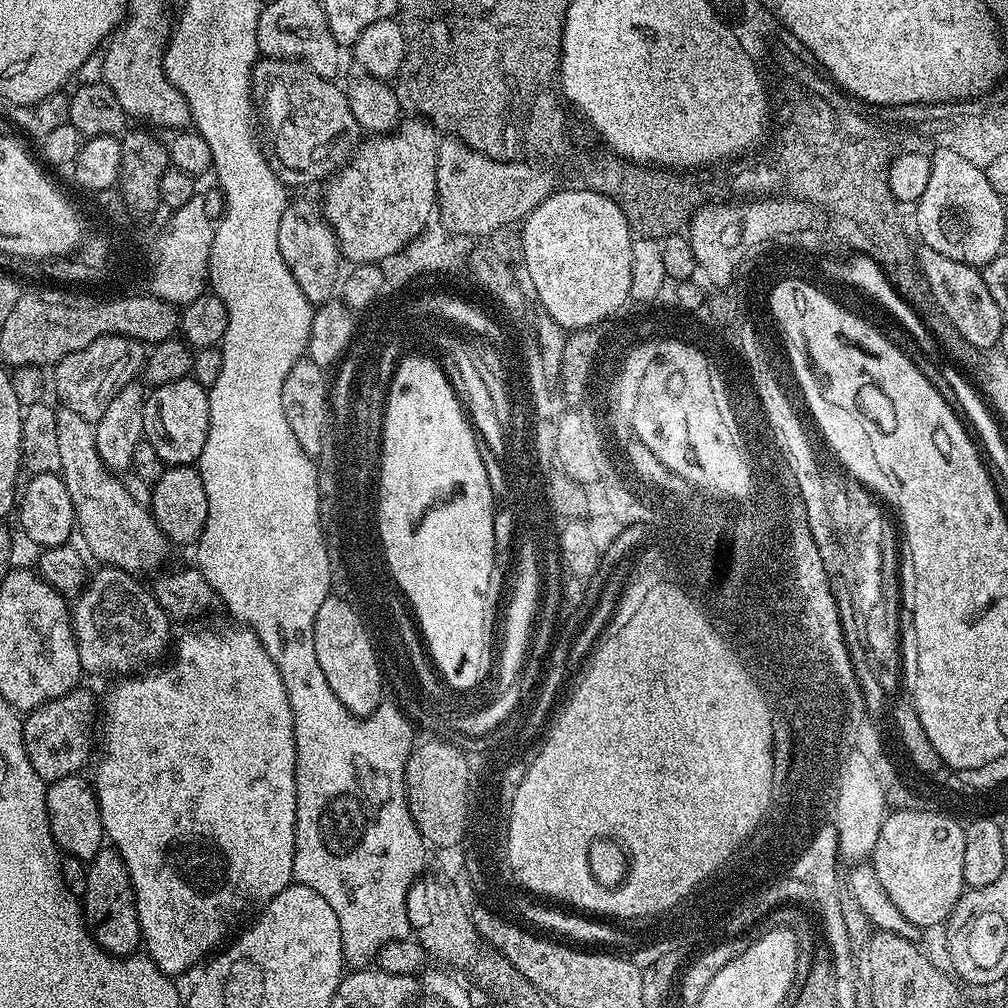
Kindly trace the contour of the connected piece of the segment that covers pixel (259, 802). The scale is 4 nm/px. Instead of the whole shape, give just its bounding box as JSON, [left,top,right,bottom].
[90,622,296,978]

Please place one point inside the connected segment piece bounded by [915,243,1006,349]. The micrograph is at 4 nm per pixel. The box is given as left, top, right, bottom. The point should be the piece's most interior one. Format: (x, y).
(959, 288)

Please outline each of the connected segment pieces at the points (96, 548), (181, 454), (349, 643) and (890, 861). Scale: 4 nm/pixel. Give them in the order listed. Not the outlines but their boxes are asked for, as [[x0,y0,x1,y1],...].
[[56,407,170,574],[143,378,210,466],[314,598,385,717],[870,810,966,928]]

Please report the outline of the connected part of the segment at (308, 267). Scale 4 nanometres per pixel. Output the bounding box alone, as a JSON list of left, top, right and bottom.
[276,200,342,306]

